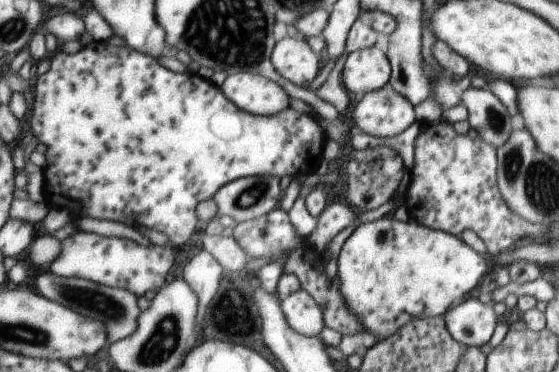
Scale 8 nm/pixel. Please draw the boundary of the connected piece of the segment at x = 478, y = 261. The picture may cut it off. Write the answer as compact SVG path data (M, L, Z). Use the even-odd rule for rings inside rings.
M392 214L359 224L342 246L338 267L338 283L349 311L362 320L366 333L371 333L377 342L392 337L415 319L444 316L465 295L473 293L487 271L485 259L459 237L414 221L401 223Z

